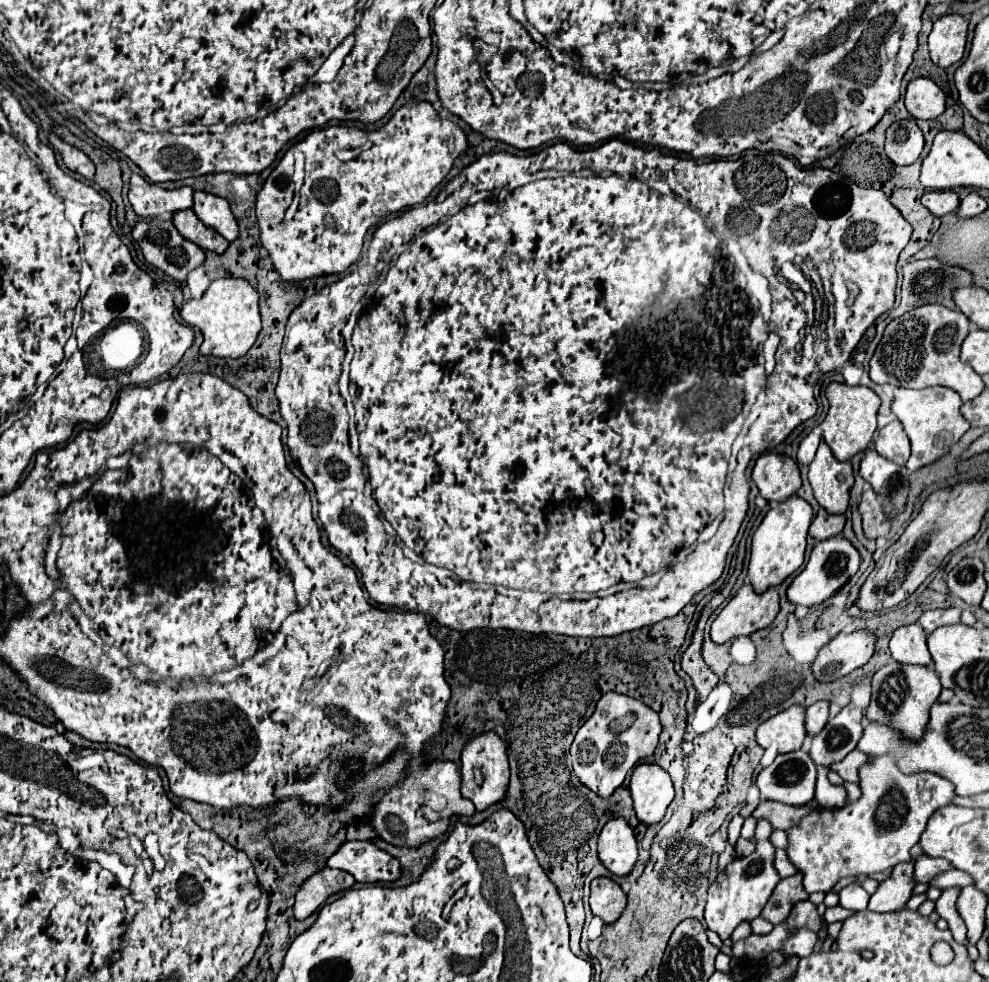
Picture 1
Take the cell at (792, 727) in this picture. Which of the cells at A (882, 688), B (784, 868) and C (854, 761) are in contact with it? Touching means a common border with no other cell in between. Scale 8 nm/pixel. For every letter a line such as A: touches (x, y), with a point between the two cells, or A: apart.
A: apart
B: apart
C: apart

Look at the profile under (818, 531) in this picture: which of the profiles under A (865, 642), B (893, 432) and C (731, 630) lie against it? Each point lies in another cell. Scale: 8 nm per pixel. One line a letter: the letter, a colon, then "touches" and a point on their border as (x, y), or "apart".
A: apart
B: apart
C: apart

